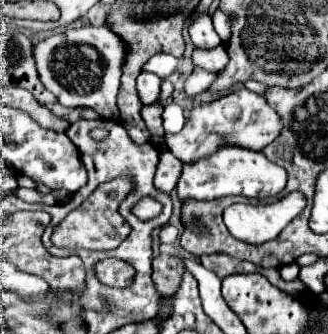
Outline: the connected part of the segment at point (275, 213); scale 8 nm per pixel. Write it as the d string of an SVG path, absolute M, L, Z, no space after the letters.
M292 192L274 204L232 204L224 210L223 221L234 238L248 244L264 244L276 238L304 206L306 196Z

